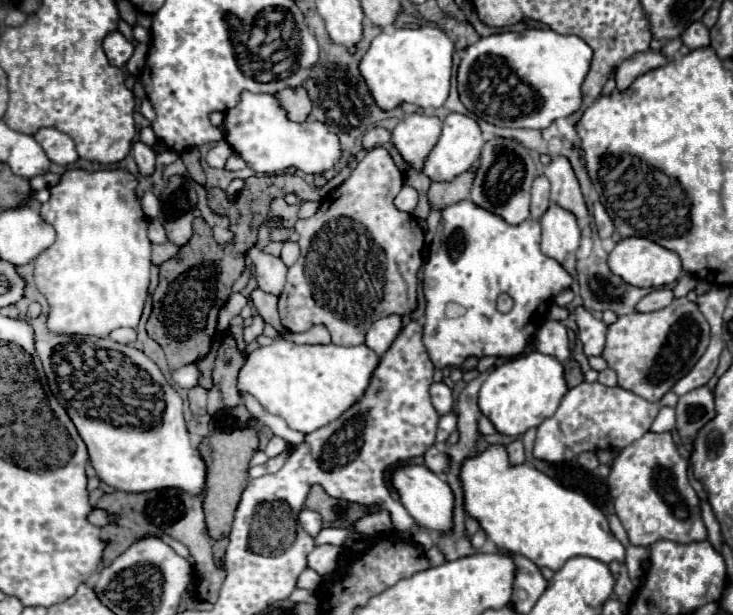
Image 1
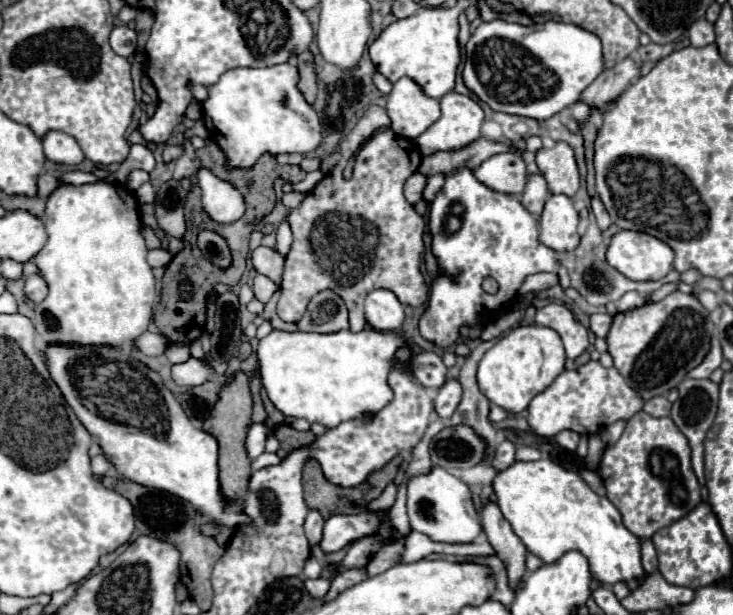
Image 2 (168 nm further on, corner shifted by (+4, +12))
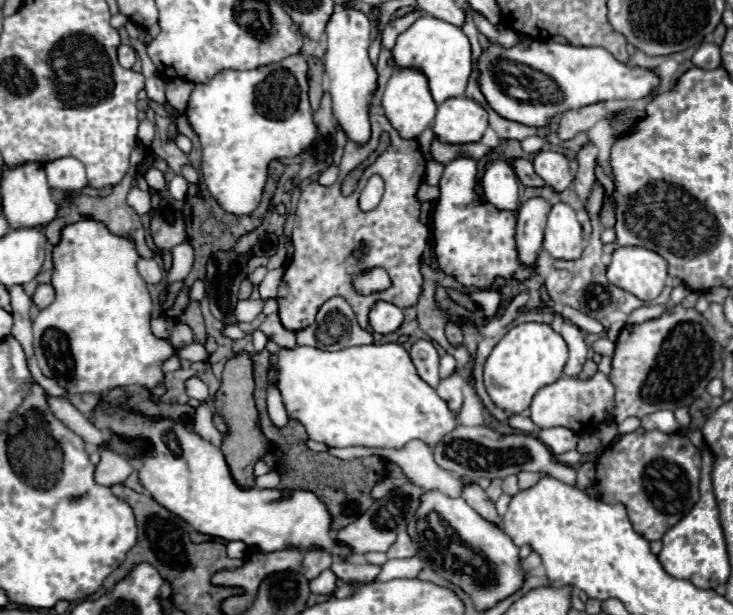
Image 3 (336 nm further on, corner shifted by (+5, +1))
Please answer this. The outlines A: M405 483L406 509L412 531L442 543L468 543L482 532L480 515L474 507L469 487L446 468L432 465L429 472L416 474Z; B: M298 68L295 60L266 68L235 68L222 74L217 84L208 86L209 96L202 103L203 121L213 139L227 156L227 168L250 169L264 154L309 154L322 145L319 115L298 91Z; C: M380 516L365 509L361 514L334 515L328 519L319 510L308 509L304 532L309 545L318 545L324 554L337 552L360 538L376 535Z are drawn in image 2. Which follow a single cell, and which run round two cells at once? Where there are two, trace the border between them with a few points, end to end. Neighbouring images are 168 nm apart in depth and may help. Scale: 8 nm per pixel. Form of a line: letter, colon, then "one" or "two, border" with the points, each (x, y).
A: one
B: one
C: two, border (325, 519), (321, 532), (318, 545)

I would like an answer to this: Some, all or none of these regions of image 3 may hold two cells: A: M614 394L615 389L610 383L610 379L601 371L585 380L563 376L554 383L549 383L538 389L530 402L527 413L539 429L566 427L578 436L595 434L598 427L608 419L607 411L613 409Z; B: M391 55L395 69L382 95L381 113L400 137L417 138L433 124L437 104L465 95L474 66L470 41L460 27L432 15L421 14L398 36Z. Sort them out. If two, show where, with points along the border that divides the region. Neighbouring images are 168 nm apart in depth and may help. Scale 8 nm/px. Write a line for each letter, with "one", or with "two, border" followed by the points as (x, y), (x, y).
A: one
B: two, border (395, 67), (411, 66), (417, 68), (427, 79), (429, 93), (436, 104)

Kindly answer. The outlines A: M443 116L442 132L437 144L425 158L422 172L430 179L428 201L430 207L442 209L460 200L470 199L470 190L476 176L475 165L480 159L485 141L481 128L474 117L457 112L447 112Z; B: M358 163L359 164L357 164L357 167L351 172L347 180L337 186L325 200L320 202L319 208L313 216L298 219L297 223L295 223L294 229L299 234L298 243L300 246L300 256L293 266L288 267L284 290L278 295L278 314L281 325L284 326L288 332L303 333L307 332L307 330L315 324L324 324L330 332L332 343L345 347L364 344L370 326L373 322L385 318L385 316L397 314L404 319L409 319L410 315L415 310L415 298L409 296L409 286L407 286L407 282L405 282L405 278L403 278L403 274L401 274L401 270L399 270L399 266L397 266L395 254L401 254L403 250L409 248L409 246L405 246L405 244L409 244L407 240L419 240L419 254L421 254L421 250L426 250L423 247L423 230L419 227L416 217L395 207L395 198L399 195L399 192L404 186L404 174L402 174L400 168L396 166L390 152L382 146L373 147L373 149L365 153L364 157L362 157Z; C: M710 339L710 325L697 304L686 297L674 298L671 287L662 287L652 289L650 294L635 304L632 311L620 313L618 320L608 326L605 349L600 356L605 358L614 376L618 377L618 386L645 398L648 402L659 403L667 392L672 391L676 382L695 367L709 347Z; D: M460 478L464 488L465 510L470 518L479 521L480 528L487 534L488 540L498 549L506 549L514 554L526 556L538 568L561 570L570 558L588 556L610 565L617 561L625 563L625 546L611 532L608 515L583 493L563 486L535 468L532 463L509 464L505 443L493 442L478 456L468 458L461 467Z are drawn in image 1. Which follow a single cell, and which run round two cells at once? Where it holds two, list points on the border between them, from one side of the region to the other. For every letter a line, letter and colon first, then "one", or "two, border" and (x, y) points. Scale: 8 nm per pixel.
A: two, border (474, 168), (463, 171), (447, 182), (430, 181)
B: one
C: two, border (674, 299), (664, 307), (653, 311), (641, 312), (633, 310)
D: one

